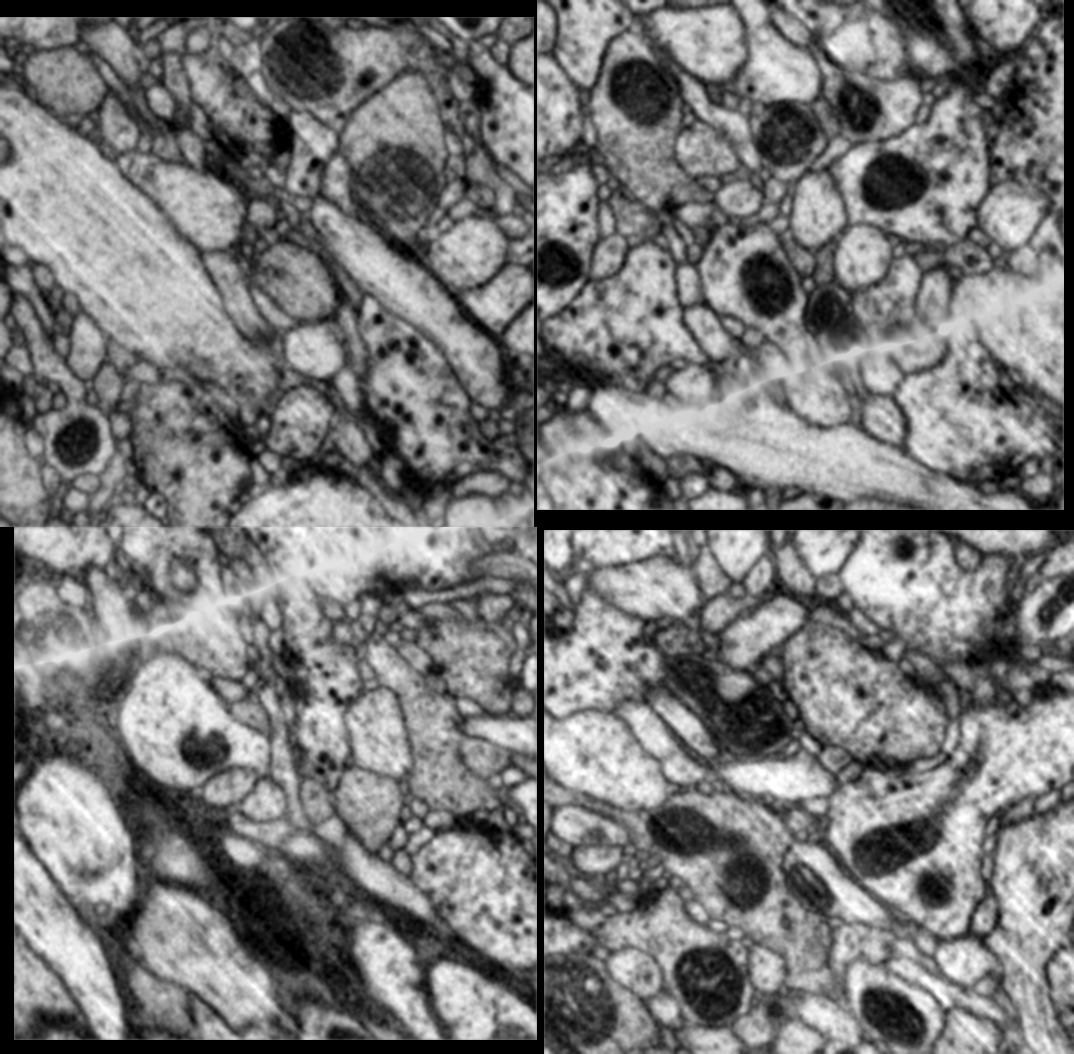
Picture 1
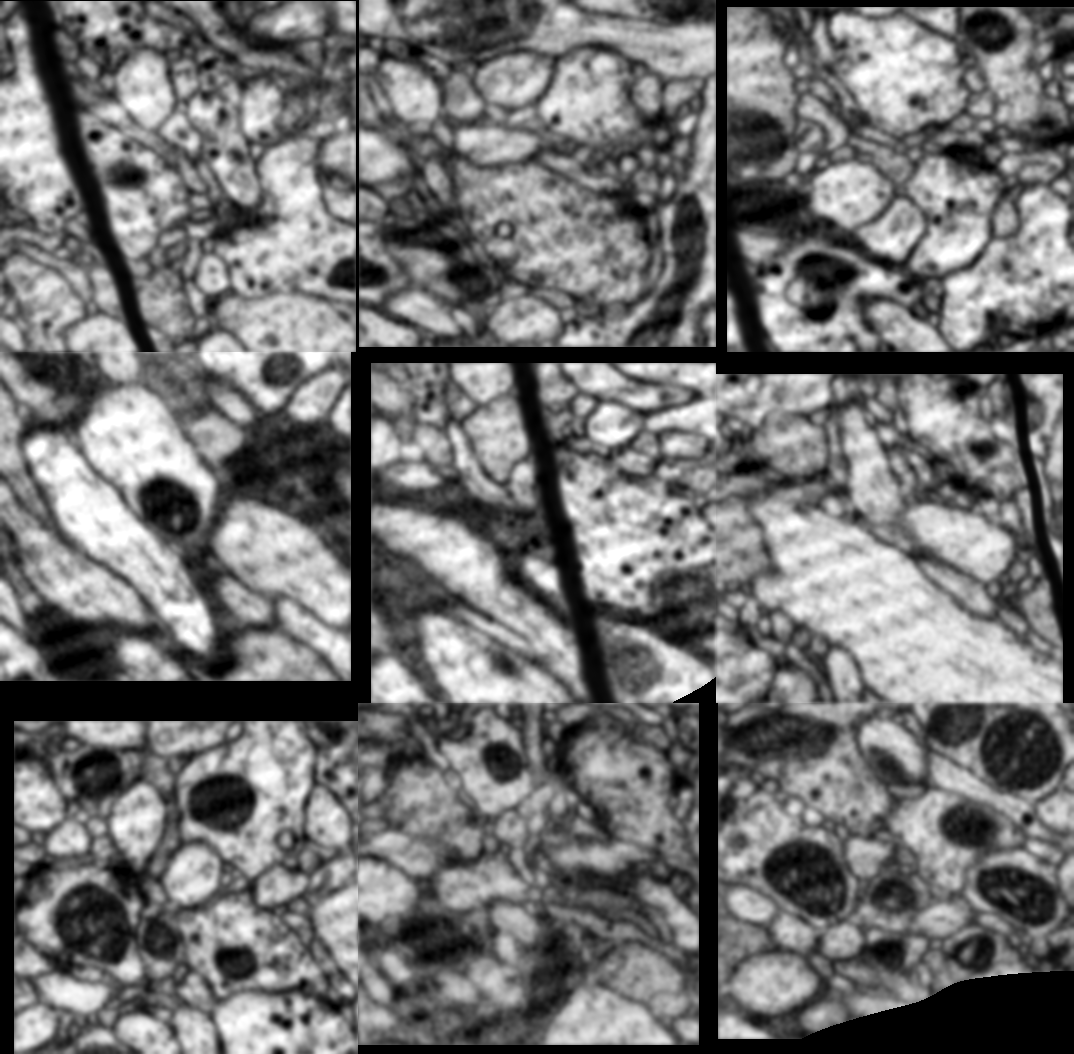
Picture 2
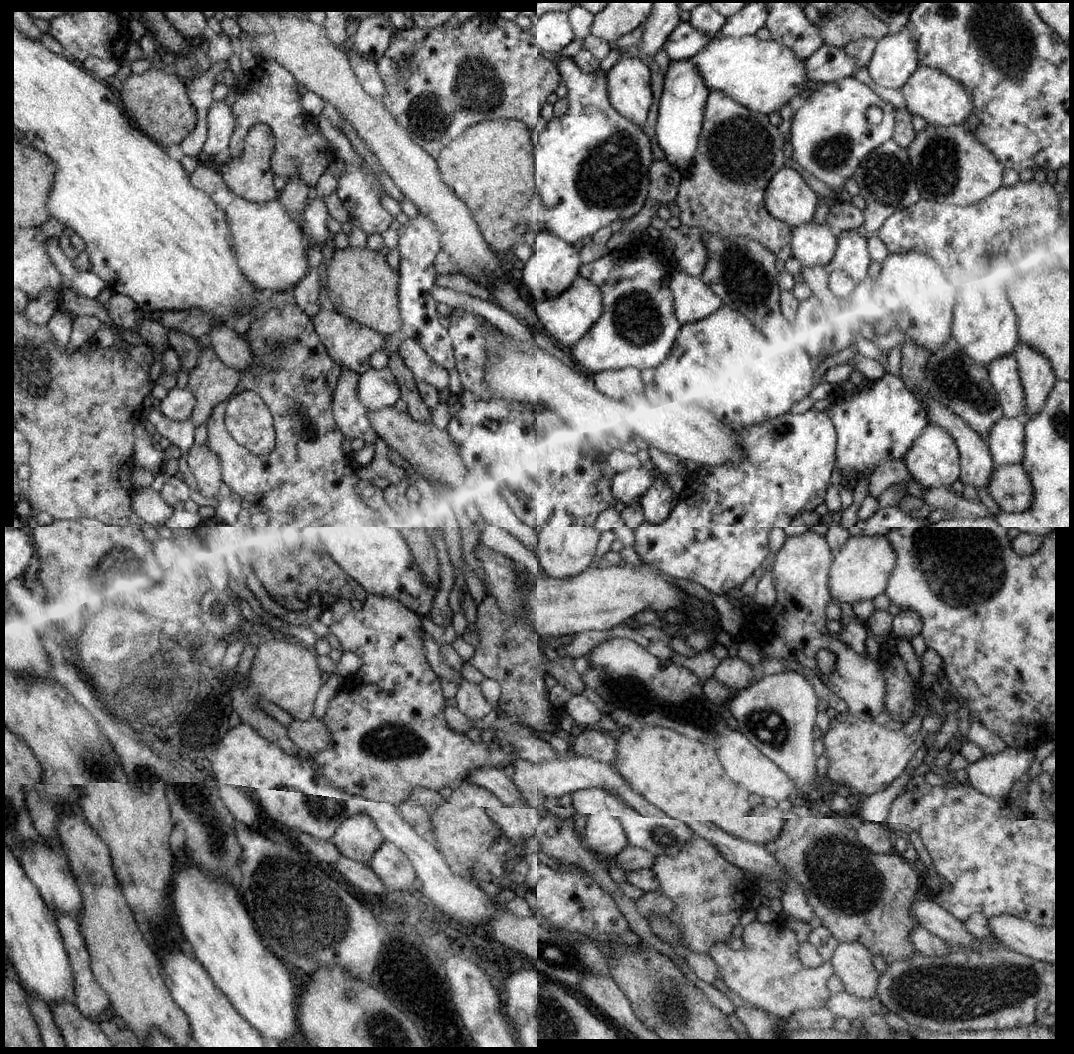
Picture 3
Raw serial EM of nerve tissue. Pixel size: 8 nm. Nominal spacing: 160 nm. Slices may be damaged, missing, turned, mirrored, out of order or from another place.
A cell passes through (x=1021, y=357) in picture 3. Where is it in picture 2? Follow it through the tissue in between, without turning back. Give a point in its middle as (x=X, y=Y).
(x=278, y=884)

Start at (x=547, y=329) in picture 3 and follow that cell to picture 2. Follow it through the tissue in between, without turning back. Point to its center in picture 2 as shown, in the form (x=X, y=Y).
(x=892, y=238)

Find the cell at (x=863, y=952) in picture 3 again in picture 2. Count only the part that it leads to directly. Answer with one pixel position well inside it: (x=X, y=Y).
(x=868, y=857)

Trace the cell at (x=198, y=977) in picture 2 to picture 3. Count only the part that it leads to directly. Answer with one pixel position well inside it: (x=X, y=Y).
(x=1006, y=440)

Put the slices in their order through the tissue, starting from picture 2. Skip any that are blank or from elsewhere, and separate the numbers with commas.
2, 1, 3

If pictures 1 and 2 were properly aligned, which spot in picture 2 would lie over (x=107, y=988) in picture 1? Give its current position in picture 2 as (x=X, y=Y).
(x=223, y=628)

